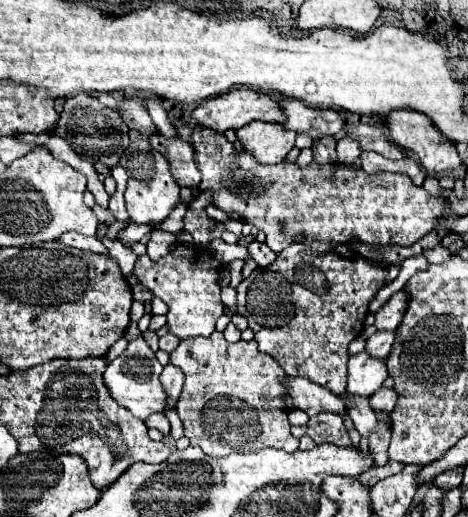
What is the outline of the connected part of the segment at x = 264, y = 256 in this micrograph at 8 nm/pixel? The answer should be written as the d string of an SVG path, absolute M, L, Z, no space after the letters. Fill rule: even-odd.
M258 240L250 242L250 244L248 244L248 250L250 250L250 254L252 254L252 258L254 258L254 262L256 262L258 266L268 266L268 264L272 264L274 258L276 258L276 254L274 254L272 250L268 250L268 246L262 244L262 242L258 242Z

